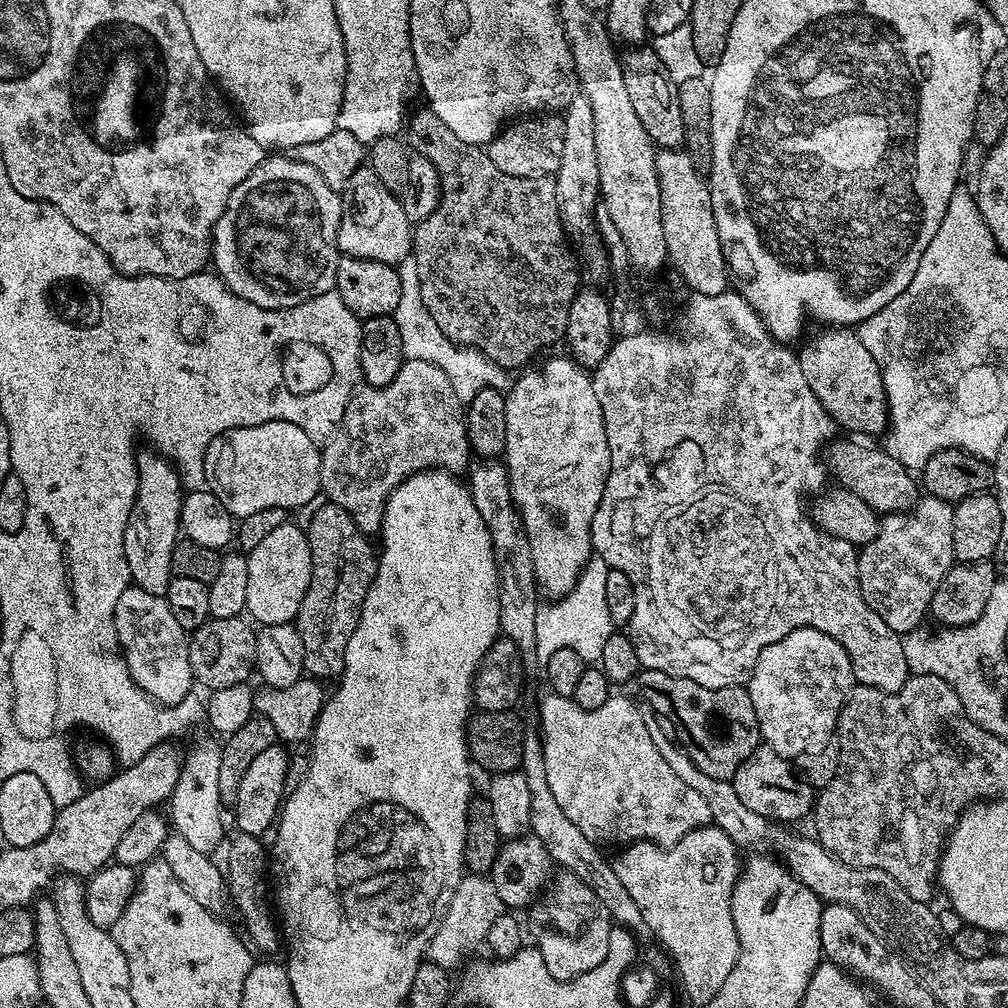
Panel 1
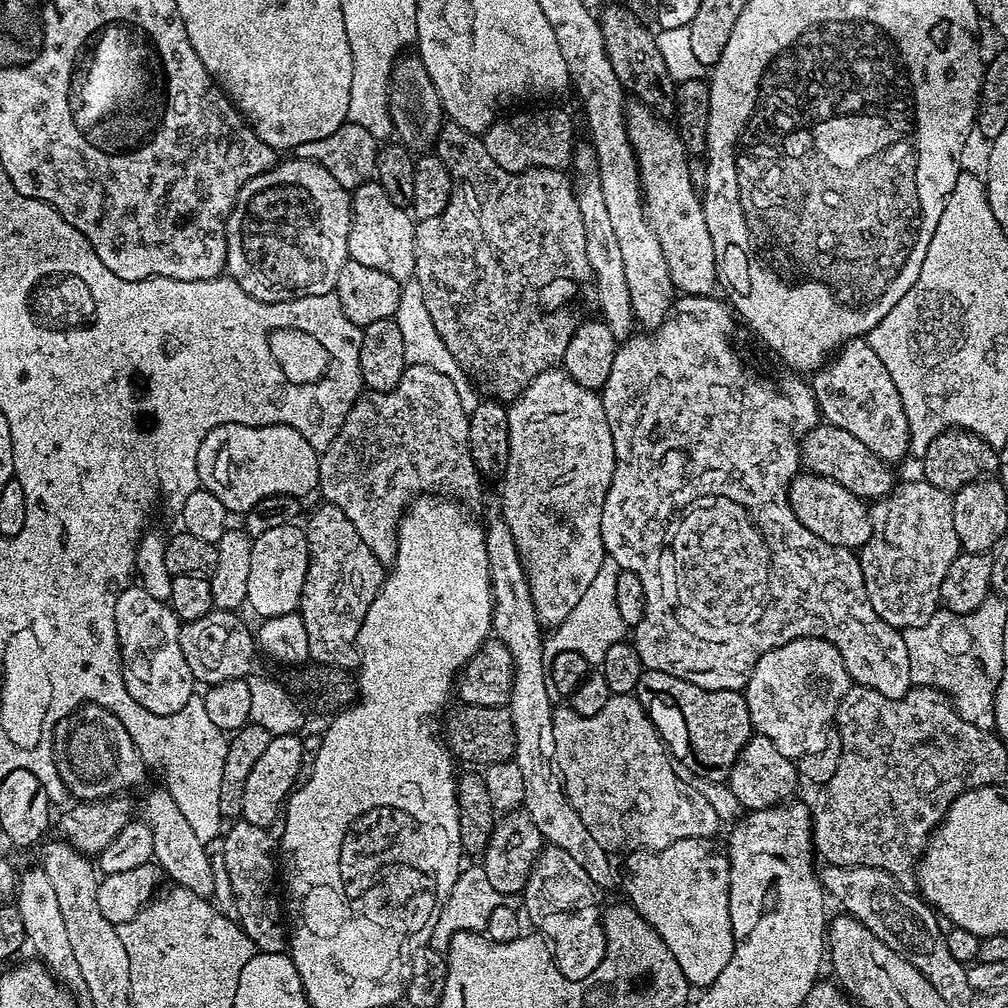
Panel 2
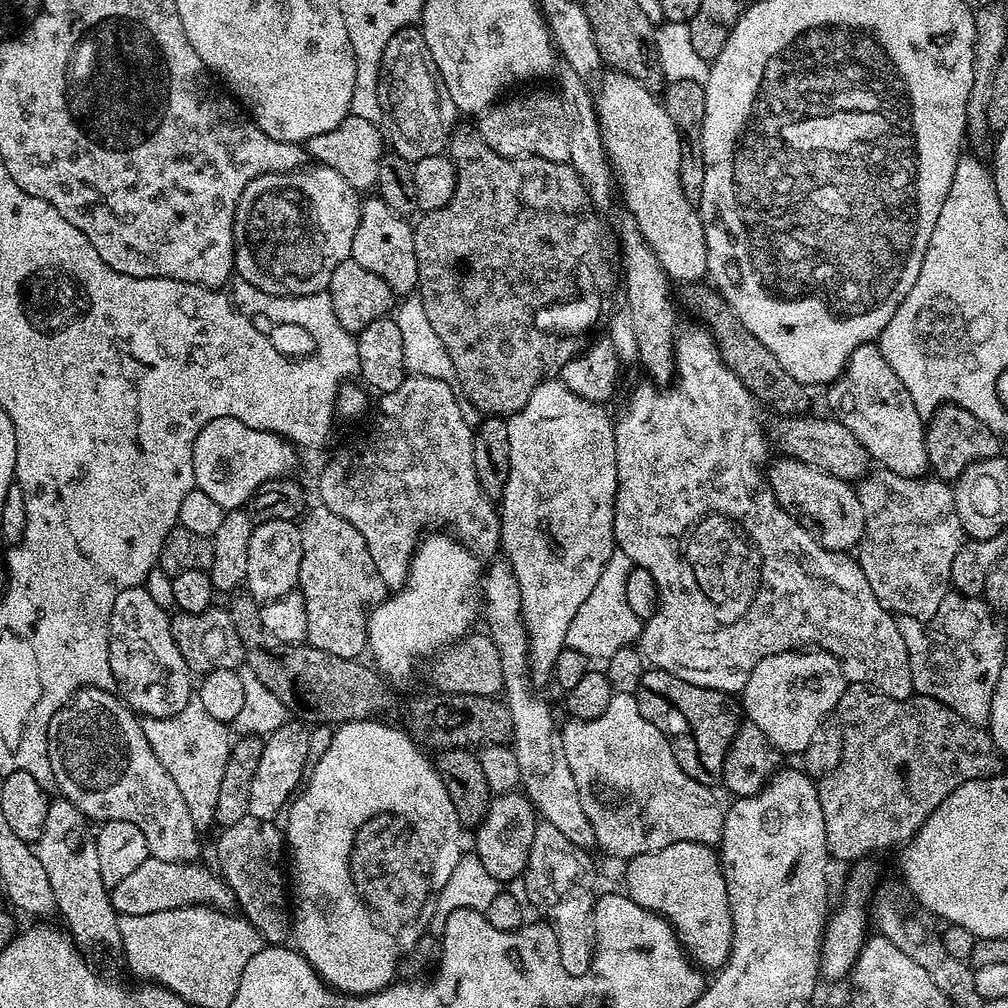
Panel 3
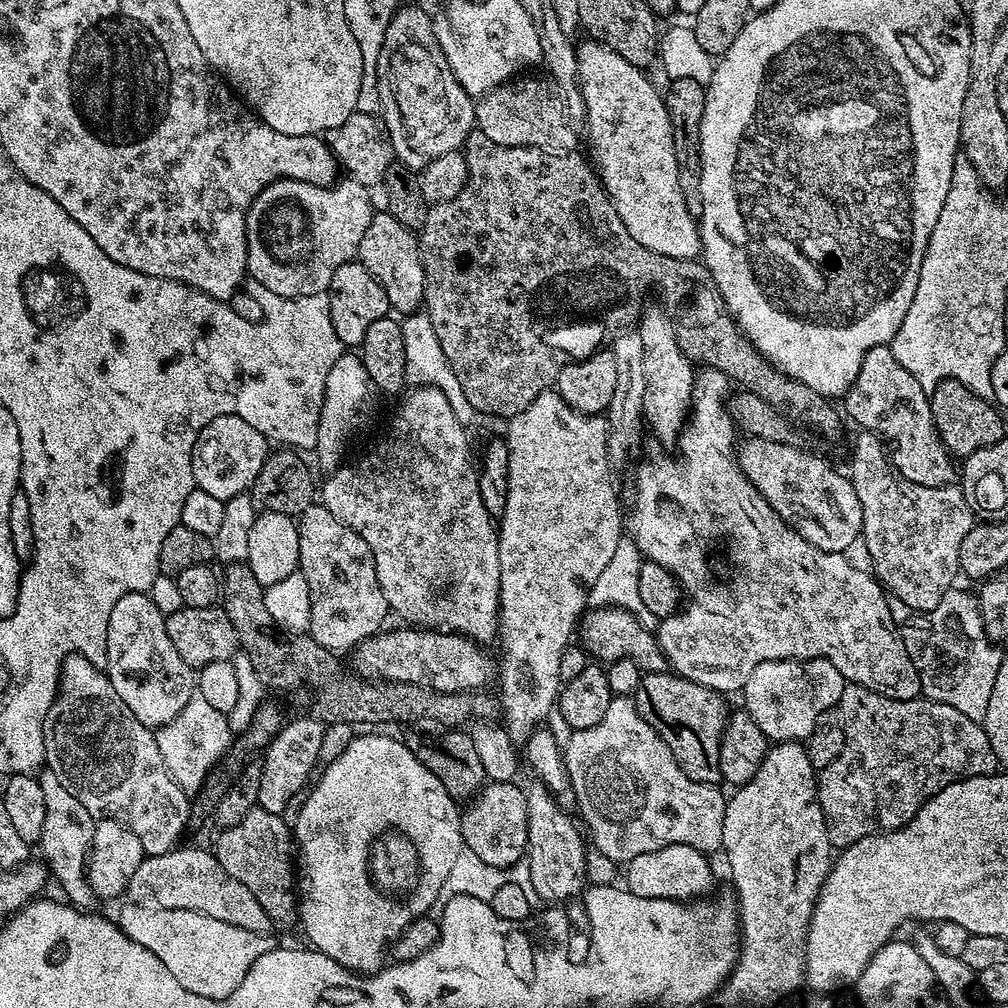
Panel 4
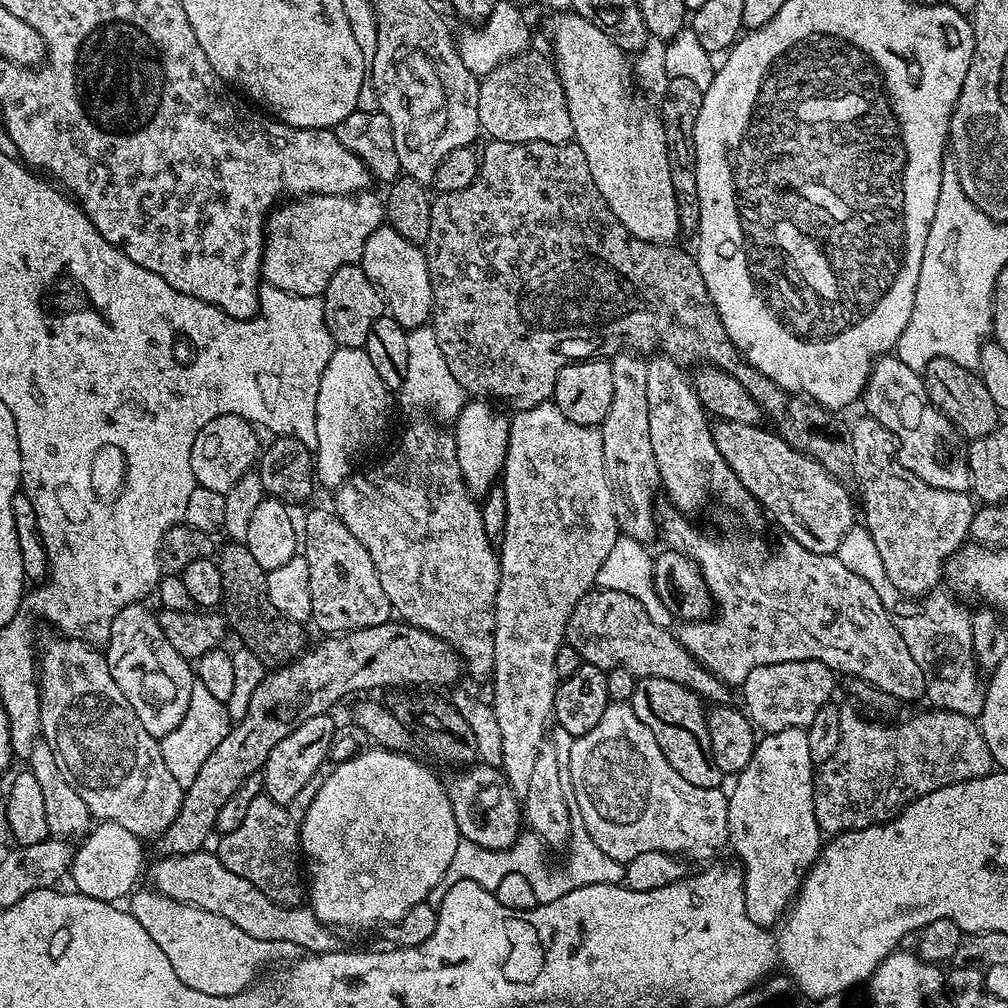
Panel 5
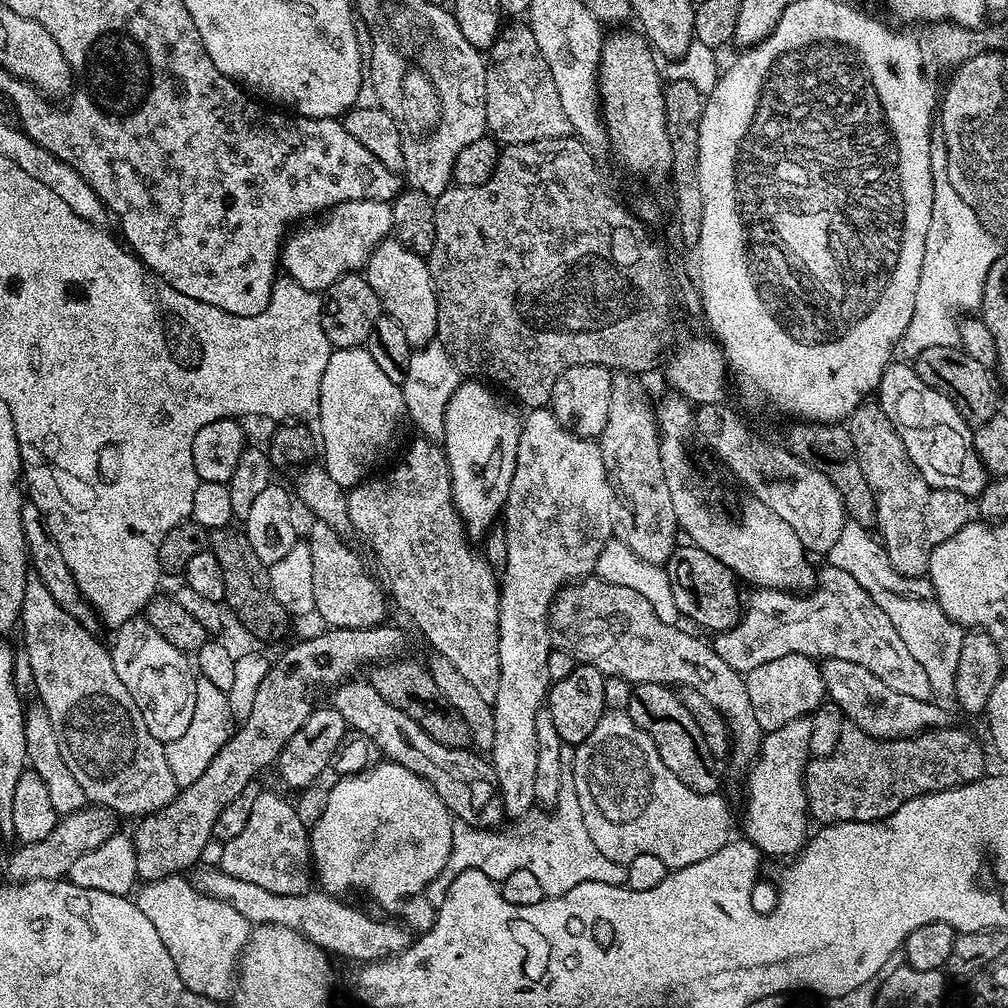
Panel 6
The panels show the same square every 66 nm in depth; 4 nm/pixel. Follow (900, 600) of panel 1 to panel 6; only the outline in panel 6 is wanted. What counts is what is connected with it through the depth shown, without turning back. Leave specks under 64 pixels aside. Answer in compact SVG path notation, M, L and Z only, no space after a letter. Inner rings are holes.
M861 402L847 417L846 427L854 442L856 460L866 474L872 491L876 493L874 515L880 523L880 532L885 552L894 570L900 576L923 577L928 570L928 555L946 538L950 538L962 526L969 523L969 497L954 490L932 488L920 476L920 472L910 462L904 449L902 438L888 419L888 415L875 403Z

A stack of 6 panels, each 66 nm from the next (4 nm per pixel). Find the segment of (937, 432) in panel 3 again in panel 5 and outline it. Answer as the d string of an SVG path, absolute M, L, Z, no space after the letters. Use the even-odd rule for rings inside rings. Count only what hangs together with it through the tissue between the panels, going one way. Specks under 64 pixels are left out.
M934 358L922 369L924 389L928 391L928 397L932 405L956 428L961 437L969 441L982 438L990 434L1001 423L1002 410L990 398L990 390L986 390L984 383L980 381L979 375L973 374L969 369L958 366L958 362L950 362L950 358Z

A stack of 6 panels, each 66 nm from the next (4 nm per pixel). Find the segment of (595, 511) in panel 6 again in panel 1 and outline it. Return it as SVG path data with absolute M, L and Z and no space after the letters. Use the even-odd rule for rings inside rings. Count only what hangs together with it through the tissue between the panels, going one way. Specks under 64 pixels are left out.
M564 356L546 361L541 368L529 367L520 374L525 376L515 377L505 395L506 442L502 460L508 466L510 494L530 542L536 583L548 598L566 595L592 559L594 510L598 510L598 502L602 502L602 490L606 490L606 478L610 474L610 446L606 442L602 406L594 395L592 377L575 360Z

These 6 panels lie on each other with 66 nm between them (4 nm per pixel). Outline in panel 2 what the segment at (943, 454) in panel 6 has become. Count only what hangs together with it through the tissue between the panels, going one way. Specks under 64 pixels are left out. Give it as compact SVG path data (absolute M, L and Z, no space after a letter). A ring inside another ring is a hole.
M867 339L846 341L824 367L816 369L810 387L821 417L827 423L854 434L858 442L874 450L883 460L897 462L909 455L908 423L906 410L902 410L902 398L894 386L894 378L890 378L886 366L882 366L882 358L874 354Z

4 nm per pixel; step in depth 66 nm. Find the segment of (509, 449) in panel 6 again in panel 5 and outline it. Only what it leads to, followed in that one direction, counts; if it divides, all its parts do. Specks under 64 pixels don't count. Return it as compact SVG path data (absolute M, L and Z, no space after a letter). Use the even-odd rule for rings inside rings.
M472 398L455 418L456 458L469 492L476 498L487 495L493 485L501 479L504 459L508 453L509 417L497 410L489 401ZM493 408L493 409L492 409ZM456 427L456 428L455 428Z

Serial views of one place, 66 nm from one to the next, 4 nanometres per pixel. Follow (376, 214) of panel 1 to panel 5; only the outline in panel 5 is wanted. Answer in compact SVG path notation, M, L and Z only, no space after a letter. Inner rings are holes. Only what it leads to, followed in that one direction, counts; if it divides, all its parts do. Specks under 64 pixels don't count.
M381 226L366 238L366 246L362 250L358 261L360 268L370 278L370 282L380 292L380 299L384 301L387 315L395 318L396 321L406 330L423 328L432 318L432 291L430 290L430 274L426 266L423 247L417 241L407 240L397 230L389 226Z

